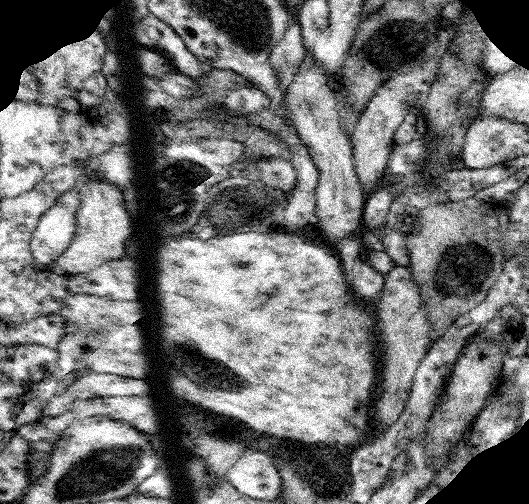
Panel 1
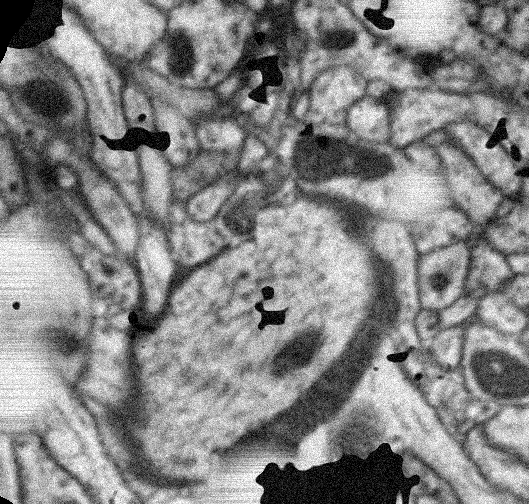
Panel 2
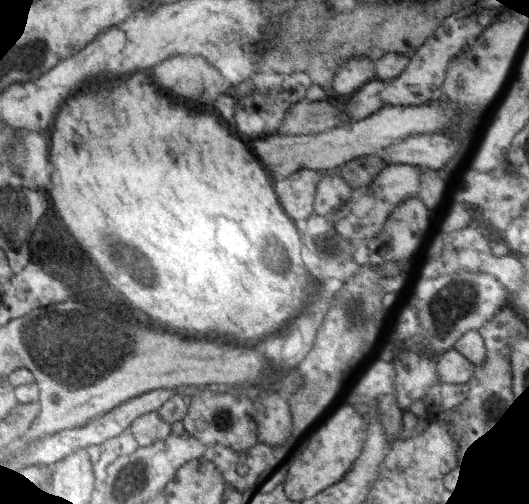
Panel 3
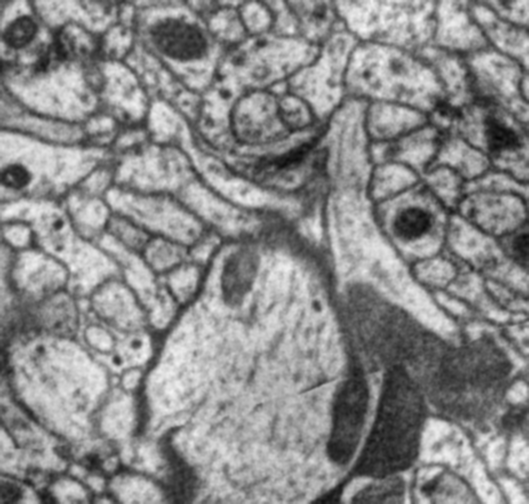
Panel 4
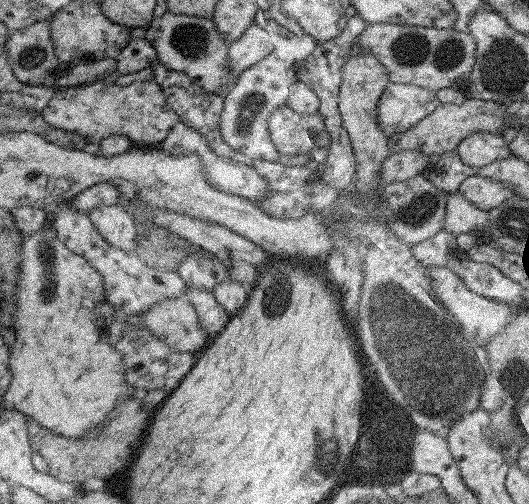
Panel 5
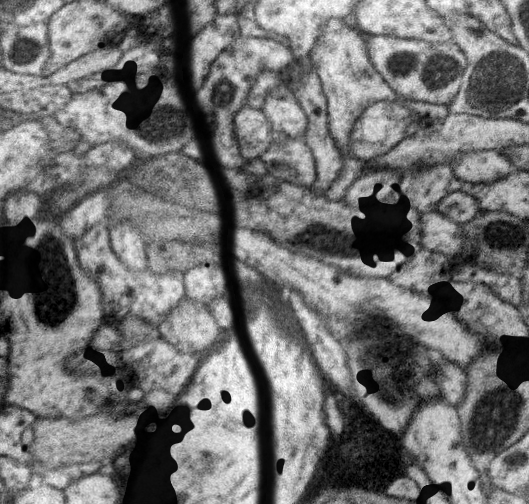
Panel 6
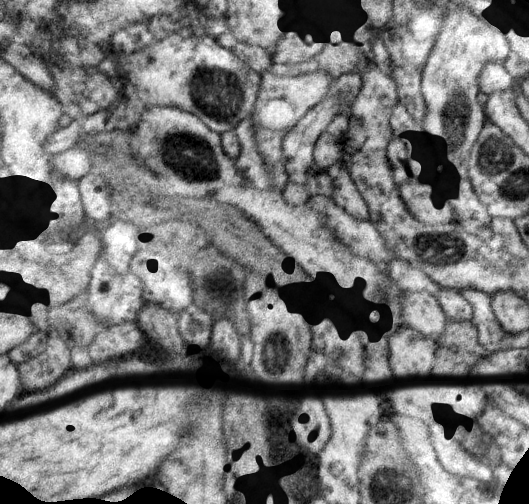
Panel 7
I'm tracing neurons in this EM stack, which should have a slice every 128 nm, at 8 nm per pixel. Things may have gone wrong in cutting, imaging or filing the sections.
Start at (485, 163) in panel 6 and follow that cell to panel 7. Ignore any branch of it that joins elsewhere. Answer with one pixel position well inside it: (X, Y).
(516, 315)

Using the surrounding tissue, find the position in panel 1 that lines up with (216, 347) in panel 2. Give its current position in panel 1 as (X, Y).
(301, 321)

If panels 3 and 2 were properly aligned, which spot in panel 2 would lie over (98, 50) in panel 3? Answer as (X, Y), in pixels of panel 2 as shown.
(65, 450)

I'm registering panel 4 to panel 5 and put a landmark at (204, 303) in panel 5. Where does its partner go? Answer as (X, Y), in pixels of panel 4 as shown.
(159, 298)

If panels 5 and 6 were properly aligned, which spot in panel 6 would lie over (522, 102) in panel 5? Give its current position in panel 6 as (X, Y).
(516, 118)

